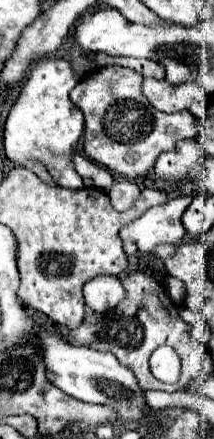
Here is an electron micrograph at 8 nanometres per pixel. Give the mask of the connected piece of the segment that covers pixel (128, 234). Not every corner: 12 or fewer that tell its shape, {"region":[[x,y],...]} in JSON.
{"region":[[191,196],[149,208],[121,228],[119,238],[151,254],[159,244],[181,242],[181,216]]}

